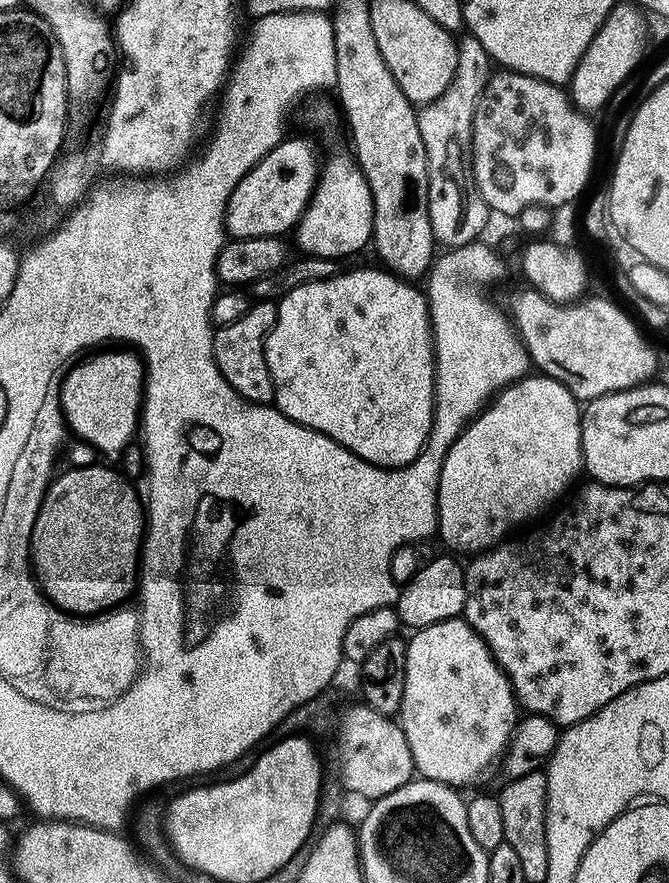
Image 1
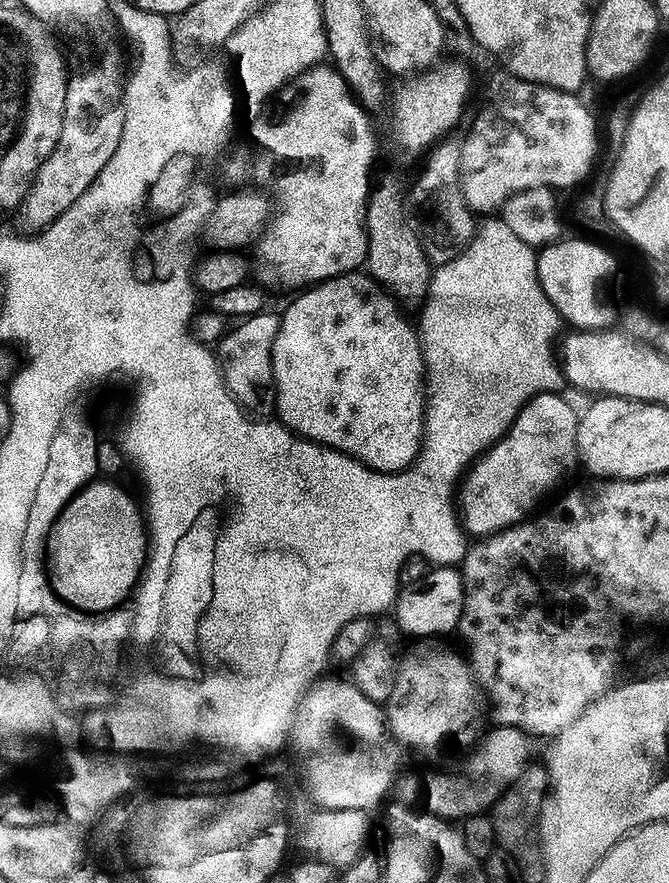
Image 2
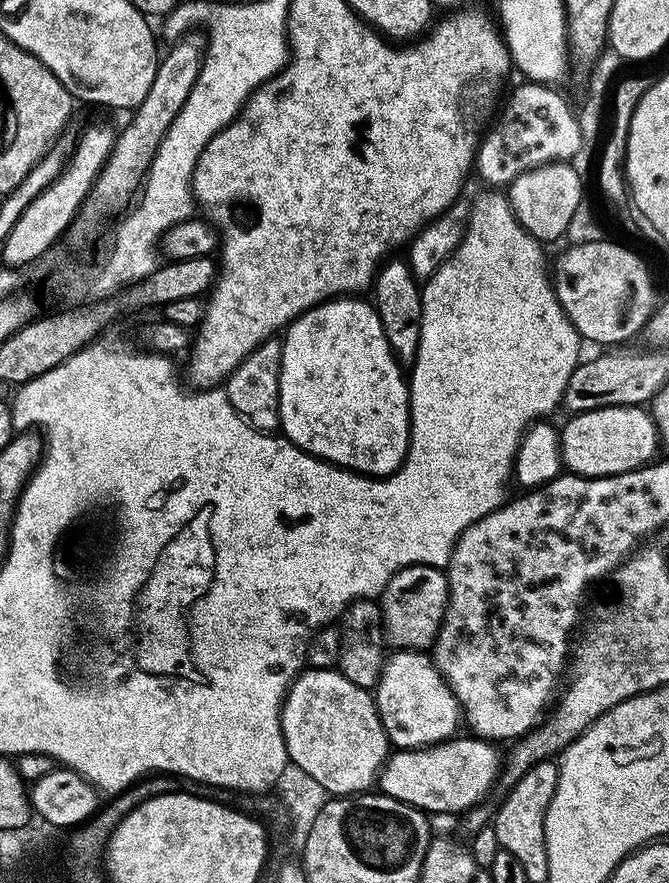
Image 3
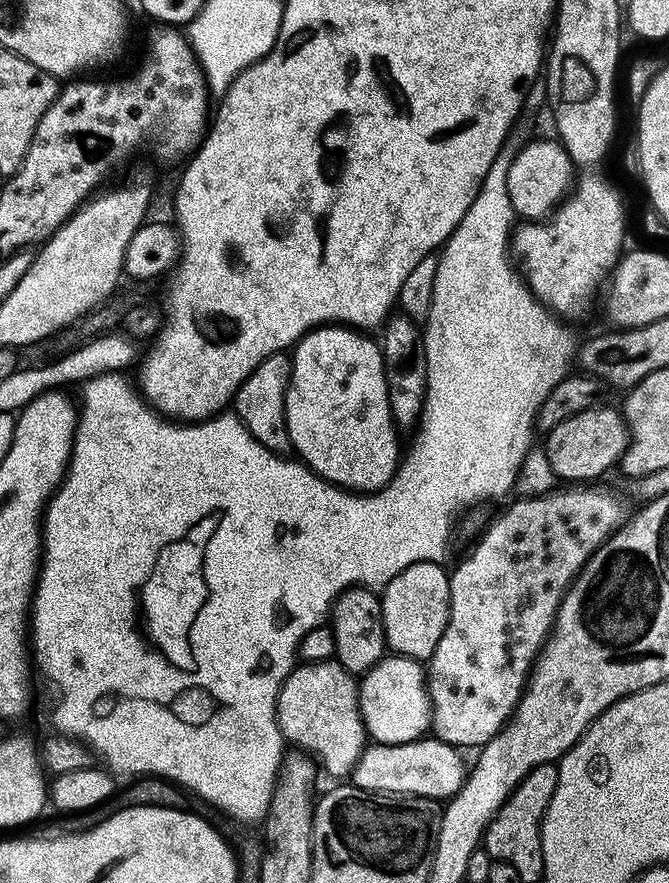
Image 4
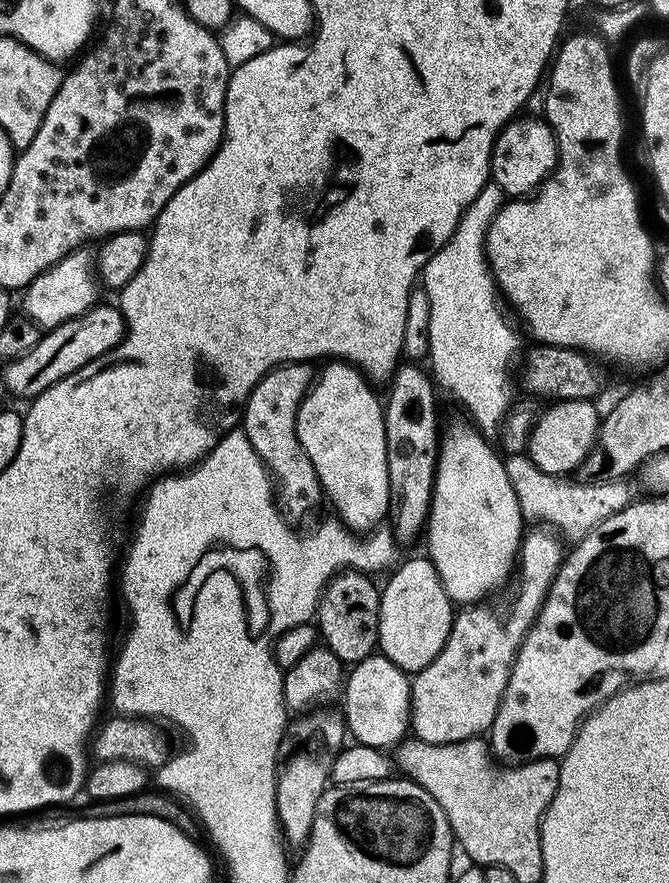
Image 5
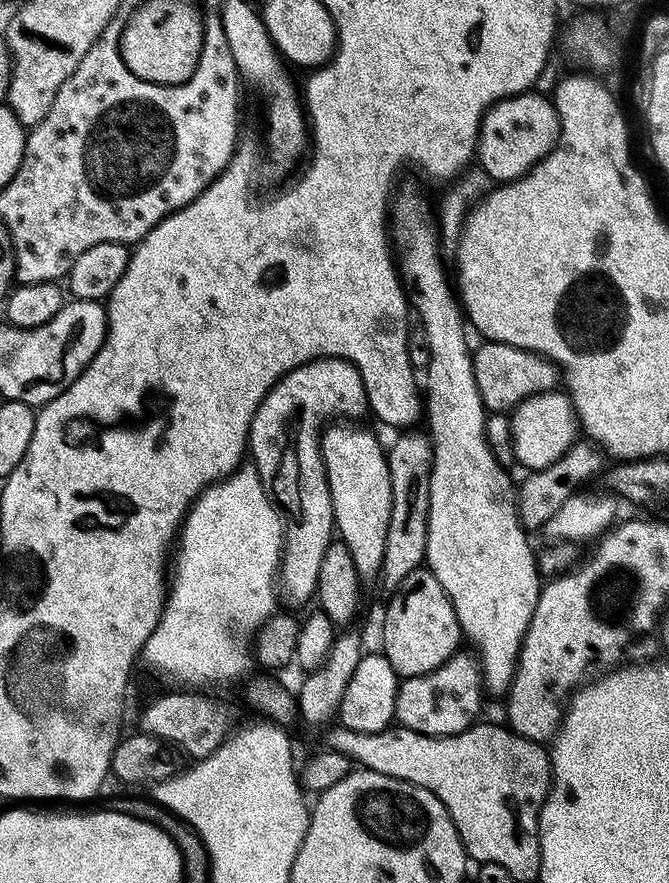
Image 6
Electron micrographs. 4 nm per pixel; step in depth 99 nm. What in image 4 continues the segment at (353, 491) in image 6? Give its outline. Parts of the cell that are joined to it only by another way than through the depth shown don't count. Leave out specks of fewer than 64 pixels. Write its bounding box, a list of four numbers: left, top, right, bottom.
[284,324,398,490]

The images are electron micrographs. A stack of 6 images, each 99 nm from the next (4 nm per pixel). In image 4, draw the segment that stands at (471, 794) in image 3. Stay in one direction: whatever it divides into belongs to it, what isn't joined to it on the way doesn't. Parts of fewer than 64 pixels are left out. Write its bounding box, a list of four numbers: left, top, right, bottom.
[350,738,469,802]

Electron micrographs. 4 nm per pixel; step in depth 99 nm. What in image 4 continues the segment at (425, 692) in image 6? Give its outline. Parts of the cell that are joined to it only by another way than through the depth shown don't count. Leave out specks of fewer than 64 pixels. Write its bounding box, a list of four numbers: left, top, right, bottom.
[426,484,626,750]

